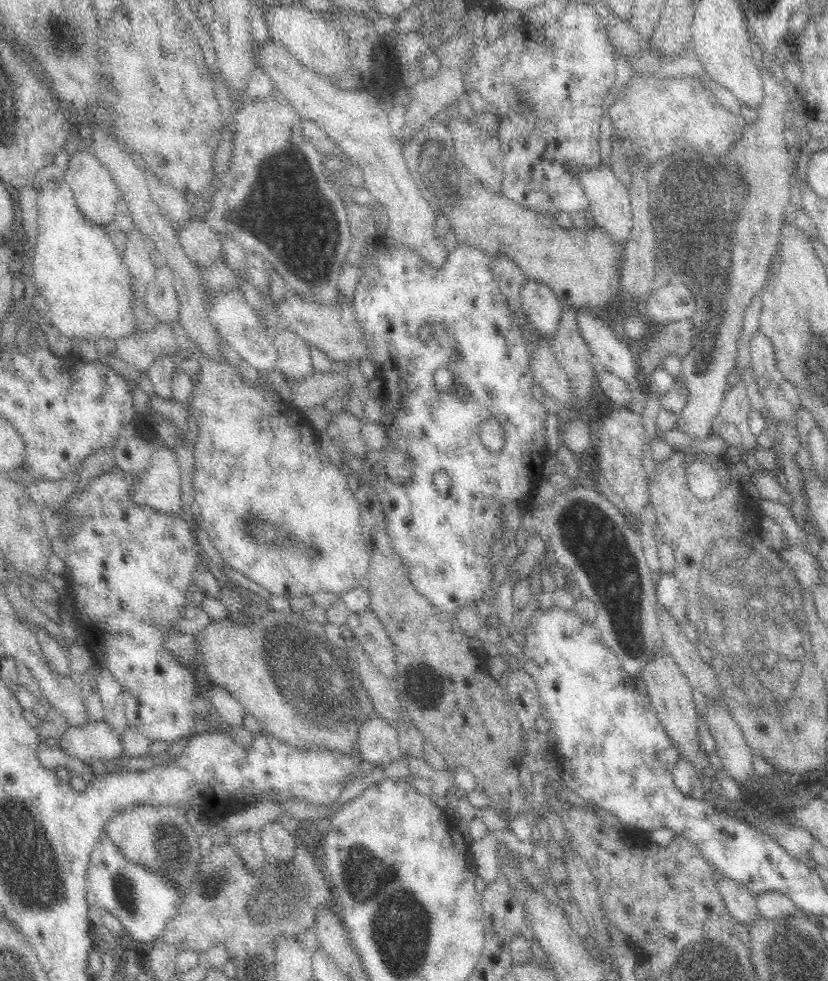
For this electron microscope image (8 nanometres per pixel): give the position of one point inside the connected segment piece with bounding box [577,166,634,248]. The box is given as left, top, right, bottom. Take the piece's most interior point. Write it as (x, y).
(611, 207)

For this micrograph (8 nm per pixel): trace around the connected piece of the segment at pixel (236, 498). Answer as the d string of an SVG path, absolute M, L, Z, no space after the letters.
M155 323L155 327L148 332L134 332L124 338L116 338L112 340L112 351L116 353L116 357L130 366L134 366L136 370L146 371L150 364L161 355L173 355L176 351L189 350L192 352L193 360L198 362L201 373L196 388L196 393L192 397L191 405L189 406L189 414L196 418L199 435L197 437L194 451L194 471L193 471L193 488L194 488L194 509L199 513L203 529L208 533L208 539L224 564L230 566L236 572L244 575L252 582L260 585L274 596L284 596L284 598L300 598L303 596L312 597L316 594L334 594L339 597L342 593L352 589L363 587L365 584L365 575L369 568L369 550L367 546L367 536L361 524L362 508L352 491L348 481L336 463L330 461L324 454L300 454L302 450L302 436L298 430L296 422L286 420L282 410L288 410L288 403L281 401L278 396L268 388L267 391L254 389L248 381L242 379L244 368L235 368L228 363L211 363L205 358L201 358L199 350L194 348L194 343L186 337L182 325L164 325L164 323Z

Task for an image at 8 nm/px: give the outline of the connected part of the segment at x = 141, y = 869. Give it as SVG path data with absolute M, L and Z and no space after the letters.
M106 838L99 839L92 849L88 882L90 892L98 900L97 908L116 916L125 928L125 938L136 946L147 947L164 930L166 922L178 912L183 898L178 889L160 873L152 873L148 867L129 863L116 844Z

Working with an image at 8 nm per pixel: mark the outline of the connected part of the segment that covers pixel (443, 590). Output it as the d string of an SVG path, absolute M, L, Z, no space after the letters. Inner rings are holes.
M366 212L362 218L361 225L367 231L367 237L363 240L365 246L361 251L361 255L359 255L360 261L358 265L360 265L362 272L360 272L360 280L358 280L358 284L356 285L352 303L354 305L356 321L358 321L360 329L362 329L362 337L364 337L366 347L369 349L369 354L365 359L378 367L378 374L383 384L383 396L379 400L380 420L378 420L378 423L380 423L384 431L384 448L387 446L388 448L398 449L400 452L406 453L410 458L412 472L406 484L397 484L390 479L388 473L383 471L379 474L377 483L373 488L375 489L376 495L378 495L378 499L380 499L380 507L382 507L384 524L386 525L386 531L388 531L390 545L395 551L395 554L397 554L397 557L404 562L413 588L428 600L428 603L441 618L455 618L457 620L458 612L464 610L470 604L476 605L480 602L485 602L490 606L495 605L495 596L492 597L492 603L486 601L484 597L486 591L491 590L491 583L494 583L493 579L498 572L499 558L511 542L517 542L525 510L535 506L533 504L534 496L536 495L536 490L540 482L543 480L541 470L547 458L551 456L546 446L546 440L548 438L548 433L546 432L553 427L553 417L548 414L540 396L534 390L533 385L536 382L533 379L530 364L532 364L532 353L535 349L535 344L540 339L548 340L548 338L543 336L541 331L537 330L530 322L527 322L526 316L519 316L519 314L511 310L506 297L501 294L499 284L496 282L495 275L491 269L490 257L484 255L482 251L466 245L457 244L448 253L444 264L440 268L435 268L435 266L426 262L417 250L408 248L399 242L385 242L383 233L378 232L374 228L372 220L368 222L368 218L372 218L371 212ZM424 324L431 324L432 328L432 335L426 343L423 343L418 338L418 330ZM452 348L455 348L462 355L462 363L459 365L454 365L453 363L453 356L451 356ZM442 367L450 368L454 378L454 386L449 391L444 392L444 394L435 389L433 379L436 370ZM486 419L494 419L504 428L505 443L502 450L499 450L498 453L491 453L484 447L480 440L478 426L480 422L484 422ZM437 472L446 472L450 476L451 490L447 497L440 496L435 489L432 478L434 478L434 474Z

